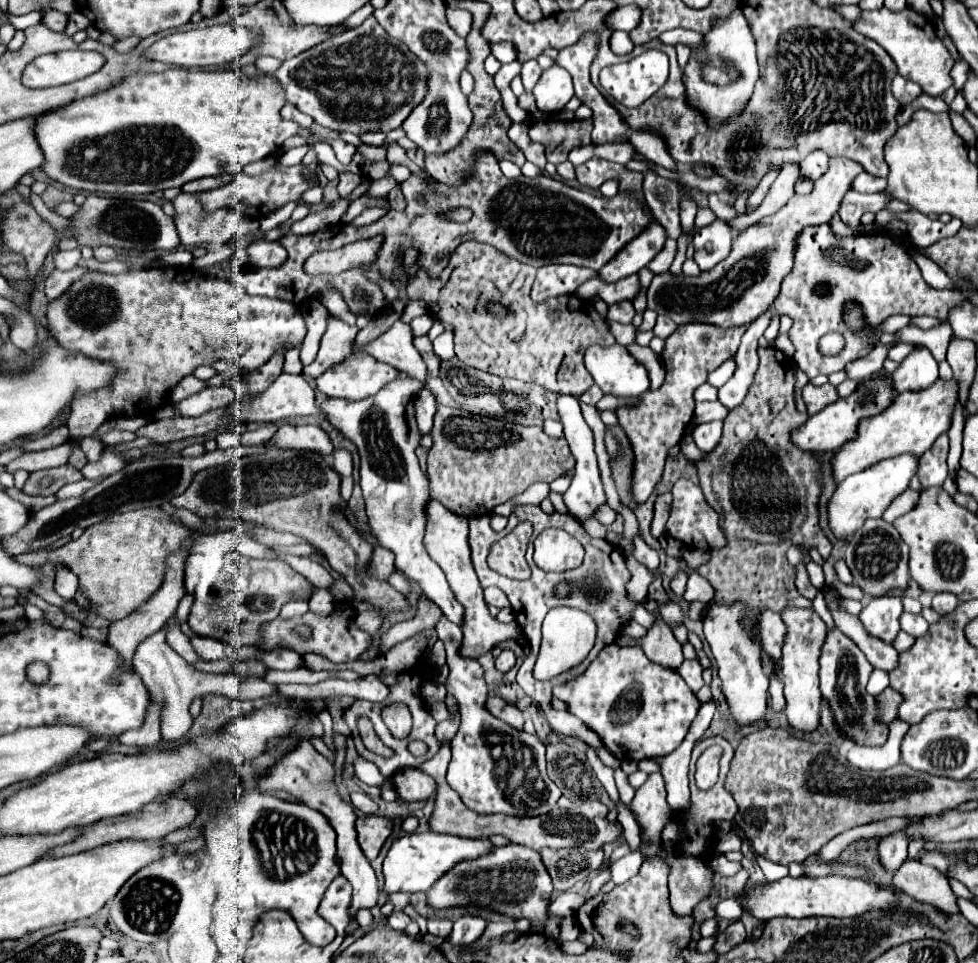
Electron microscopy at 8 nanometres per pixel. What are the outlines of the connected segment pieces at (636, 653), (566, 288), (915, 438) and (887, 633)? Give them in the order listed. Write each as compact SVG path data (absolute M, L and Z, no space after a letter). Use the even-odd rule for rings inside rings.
M619 644L605 646L599 652L599 656L591 662L591 666L585 670L585 674L581 674L567 686L553 688L553 696L567 702L569 712L581 718L593 732L597 732L605 748L617 760L635 760L635 762L671 754L687 736L687 730L699 710L697 696L683 682L679 672L651 662L641 650L641 646L619 646Z
M547 264L537 270L537 278L531 290L531 298L535 302L543 302L551 296L563 296L563 294L575 294L575 290L595 276L597 272L569 266L569 264Z
M937 378L937 382L925 390L901 392L891 404L891 408L879 414L879 418L867 418L867 422L859 424L859 438L855 442L847 442L847 446L843 446L837 452L837 456L833 458L833 470L837 482L885 458L893 458L903 452L913 454L927 452L941 434L949 432L957 404L957 394L959 394L957 380L941 380L941 378Z
M873 598L859 614L867 634L893 644L899 634L899 614L903 612L901 598Z

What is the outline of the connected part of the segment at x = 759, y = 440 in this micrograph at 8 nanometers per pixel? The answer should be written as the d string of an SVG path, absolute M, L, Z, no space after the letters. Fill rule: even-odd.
M773 346L759 348L759 368L745 400L725 418L719 446L697 464L705 500L721 514L721 528L727 538L723 548L711 550L711 560L697 572L713 586L717 606L743 604L745 626L757 640L755 618L763 610L779 614L787 606L811 608L811 602L795 588L795 568L787 564L785 550L799 544L817 546L821 556L829 558L833 548L819 528L821 464L819 460L803 460L803 450L791 442L791 430L803 424L803 416L795 410L793 384L793 360ZM771 410L787 414L787 442L775 442L775 432L769 432Z

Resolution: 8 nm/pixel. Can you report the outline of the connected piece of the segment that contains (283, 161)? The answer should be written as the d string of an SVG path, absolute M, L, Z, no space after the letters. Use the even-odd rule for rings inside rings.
M301 146L301 148L291 148L291 150L285 150L279 158L277 158L277 166L293 166L293 164L301 164L301 160L303 160L303 156L307 154L307 150L309 150L309 146Z

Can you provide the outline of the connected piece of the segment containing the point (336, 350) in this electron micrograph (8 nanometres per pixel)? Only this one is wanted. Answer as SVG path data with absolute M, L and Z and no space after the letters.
M329 318L327 320L327 330L321 338L321 348L317 358L303 368L303 372L309 372L311 378L317 378L323 370L327 370L327 366L333 366L335 362L341 362L343 356L347 356L351 352L351 342L355 340L359 328L357 326L349 326L345 322L341 322L339 318Z

